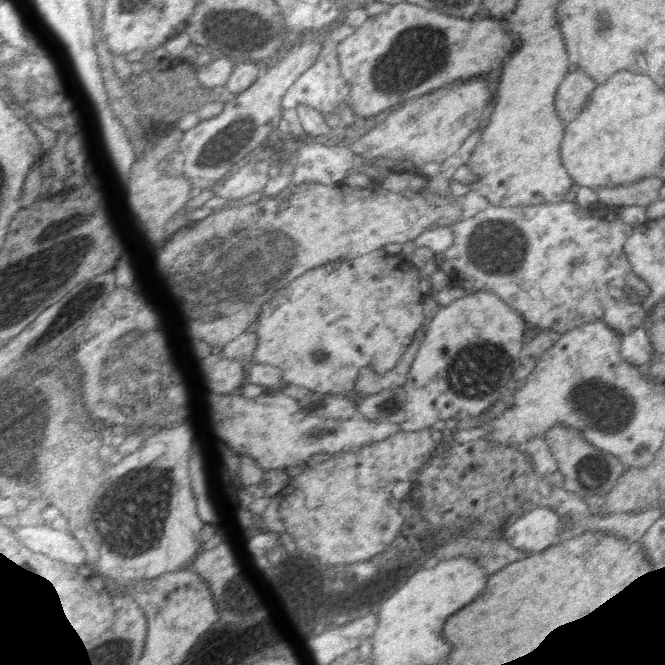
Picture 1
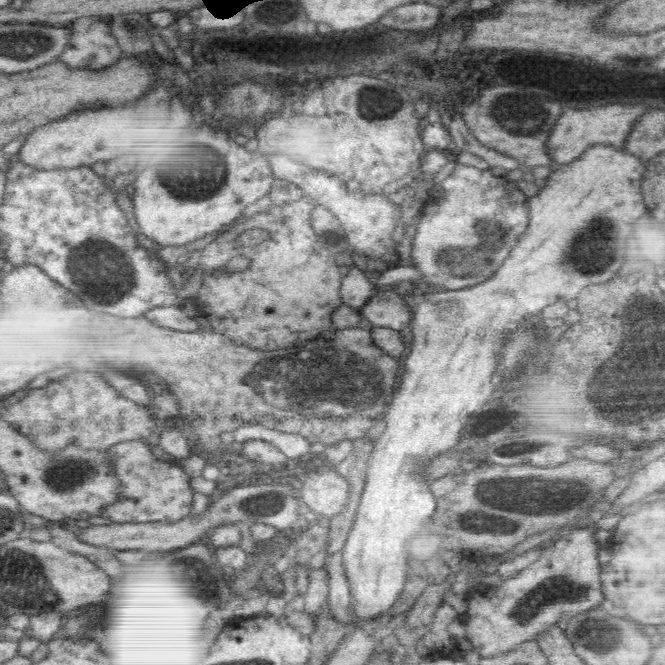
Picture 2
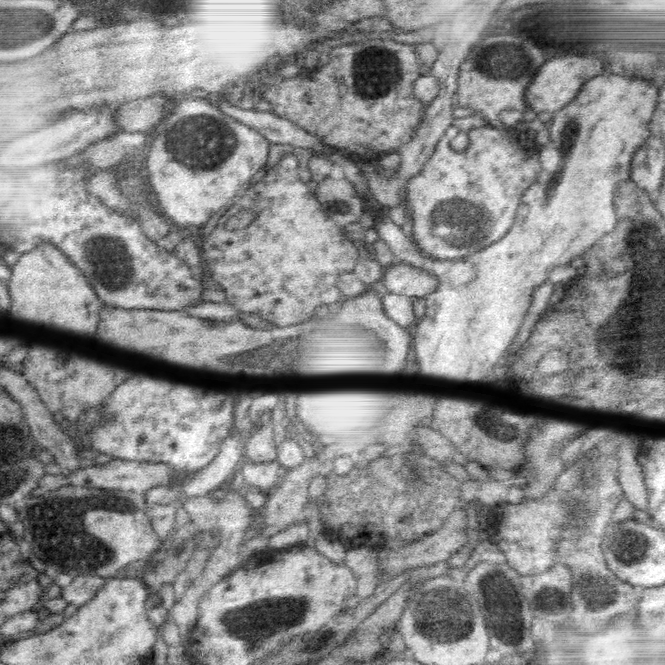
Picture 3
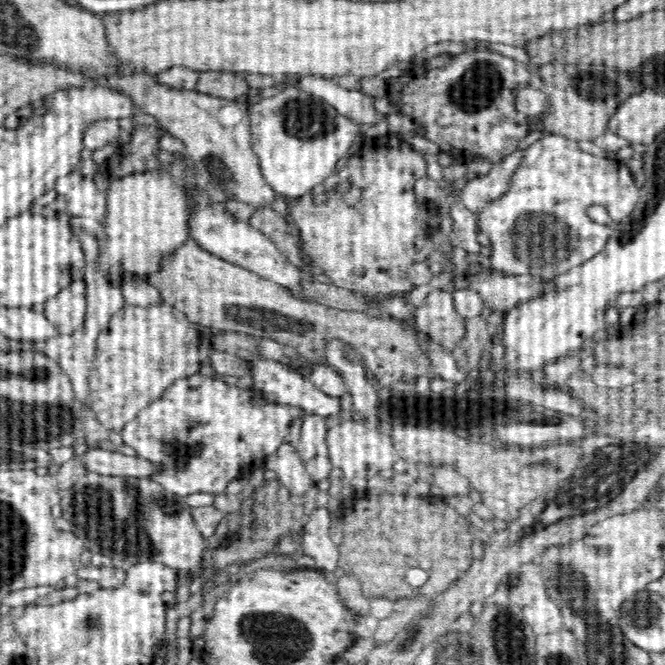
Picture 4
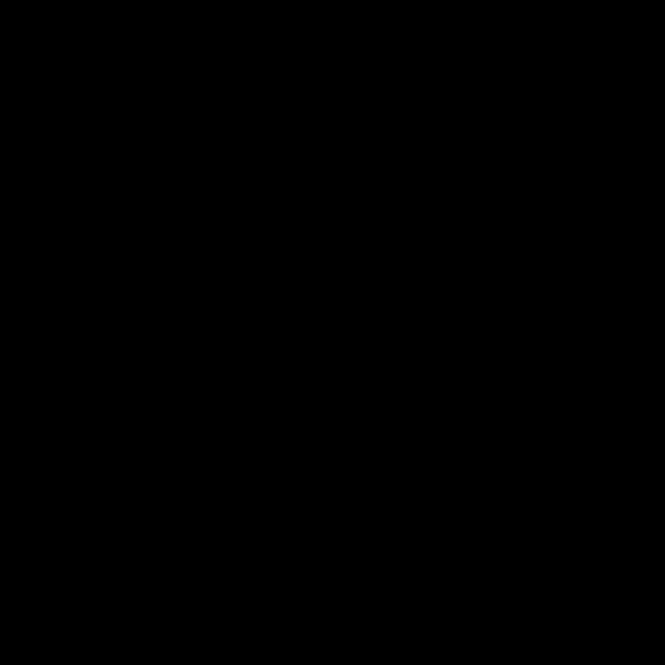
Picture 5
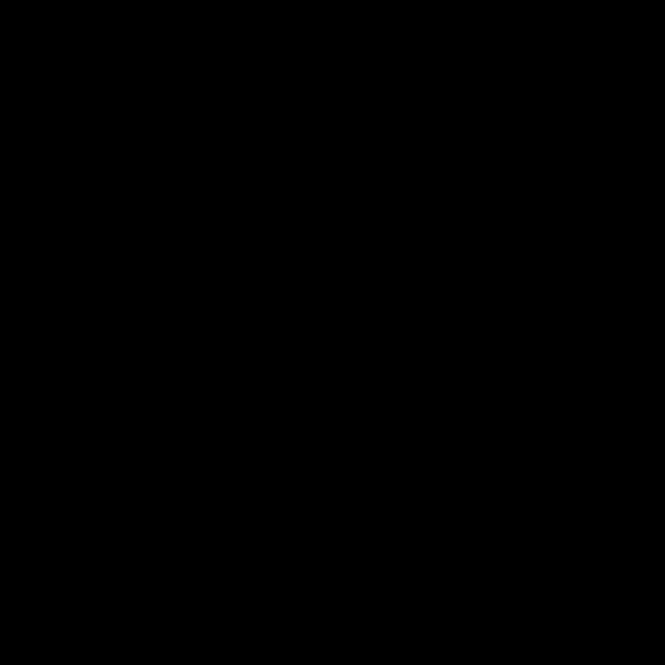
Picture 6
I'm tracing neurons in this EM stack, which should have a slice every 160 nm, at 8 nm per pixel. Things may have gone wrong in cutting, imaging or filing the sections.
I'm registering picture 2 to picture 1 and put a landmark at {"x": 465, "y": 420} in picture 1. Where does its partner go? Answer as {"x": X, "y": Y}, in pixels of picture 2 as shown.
{"x": 224, "y": 140}

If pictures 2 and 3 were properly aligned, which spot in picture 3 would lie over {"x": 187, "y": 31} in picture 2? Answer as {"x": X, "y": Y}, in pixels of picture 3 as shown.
{"x": 181, "y": 0}

